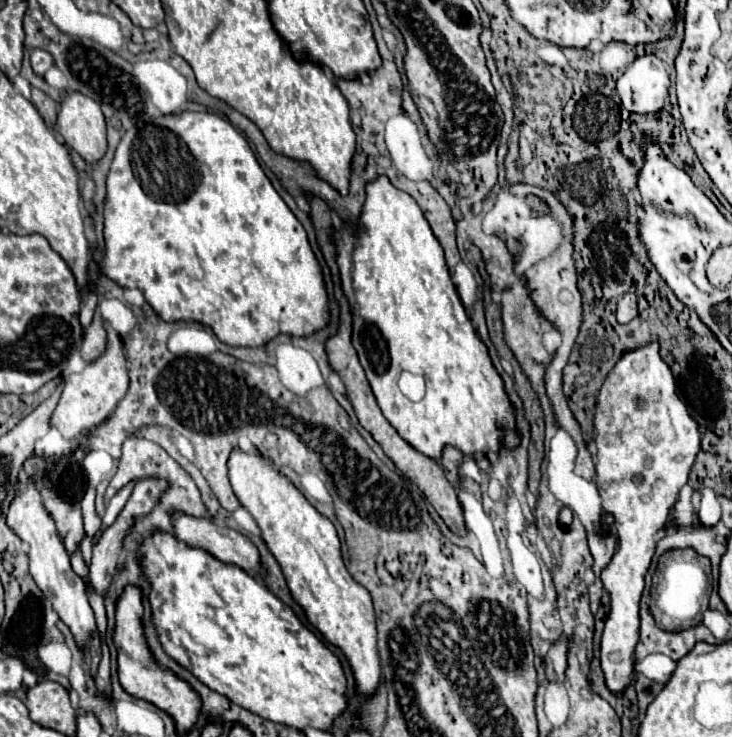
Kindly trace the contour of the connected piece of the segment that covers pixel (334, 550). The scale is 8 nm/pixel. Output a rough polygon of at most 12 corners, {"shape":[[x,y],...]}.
{"shape":[[235,448],[235,496],[357,690],[381,676],[369,592],[335,526],[265,454]]}

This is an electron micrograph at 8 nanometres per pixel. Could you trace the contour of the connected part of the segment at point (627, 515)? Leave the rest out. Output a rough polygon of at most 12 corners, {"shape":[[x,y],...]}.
{"shape":[[659,342],[597,398],[597,490],[617,552],[601,572],[609,692],[633,684],[639,600],[701,450]]}

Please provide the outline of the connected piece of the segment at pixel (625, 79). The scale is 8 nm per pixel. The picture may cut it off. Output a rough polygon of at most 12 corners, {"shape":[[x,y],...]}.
{"shape":[[655,54],[639,56],[617,80],[621,104],[657,114],[669,74]]}

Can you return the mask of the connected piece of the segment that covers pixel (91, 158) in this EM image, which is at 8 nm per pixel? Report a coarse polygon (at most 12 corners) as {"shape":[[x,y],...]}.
{"shape":[[71,92],[57,124],[63,140],[95,166],[107,152],[101,106]]}

